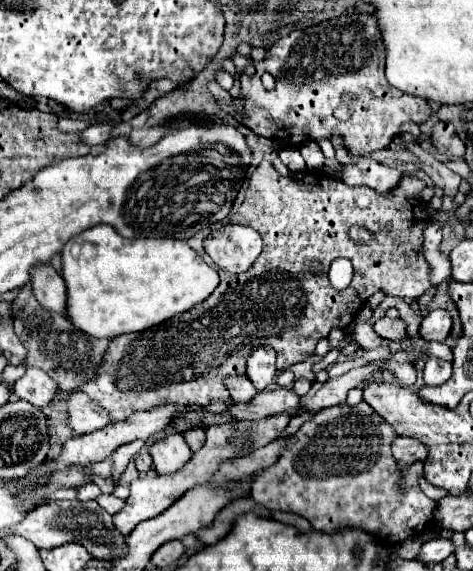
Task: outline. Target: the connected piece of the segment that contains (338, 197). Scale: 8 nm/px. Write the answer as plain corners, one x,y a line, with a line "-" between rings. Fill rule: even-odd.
263,160
253,172
249,188
245,192
245,200
235,214
237,224
255,228
263,238
263,252
255,260
255,264
243,274
231,274
219,268
209,256
201,256
221,276
221,284
217,286
217,290
201,304
195,304
191,310
177,314
161,322
159,326
147,328
137,334
121,334
113,338
103,354
103,362
97,368
99,372
95,372
91,380
79,384
77,388
85,392
95,404
105,408
113,422
127,418
131,412
155,408
159,404
169,404
169,402
203,404
203,406
211,402
227,402
229,394
223,388
223,378
245,374
245,362
251,348
257,346
275,348
277,368
285,370
313,356
315,344
321,338
327,338
331,328
347,330
359,308
377,290
383,290
387,296
399,296
411,300
419,298
423,292
431,288
429,266
423,258
423,228
427,226
429,218
425,212
425,204
417,198
421,190
423,182
419,178
411,178
405,174
401,180
401,188
395,188
389,196
377,196
377,192
371,188
363,186
351,188
341,180
335,180
325,172
317,170
279,176
275,168
267,160
-
351,226
367,228
373,234
371,242
367,244
353,242
349,238
-
341,256
353,262
353,282
349,288
337,292
329,282
327,272
331,262
-
313,258
321,260
325,268
323,276
309,274
309,260

